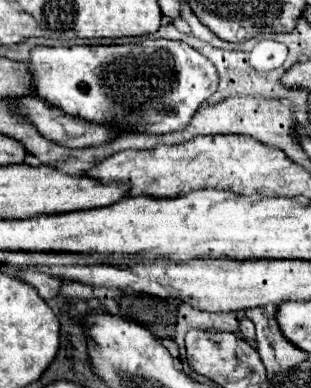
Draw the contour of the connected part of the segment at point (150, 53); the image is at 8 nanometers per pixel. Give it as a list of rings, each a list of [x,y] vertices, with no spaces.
[[[144,38],[142,44],[110,44],[110,46],[72,46],[72,48],[34,48],[32,56],[30,56],[30,72],[34,76],[34,94],[56,104],[58,108],[62,108],[64,112],[68,112],[70,116],[78,116],[96,124],[114,124],[118,128],[126,130],[140,130],[146,134],[166,134],[166,132],[174,132],[174,130],[182,130],[192,116],[196,114],[196,110],[200,108],[200,104],[204,100],[208,100],[216,88],[218,88],[218,72],[214,68],[214,64],[204,58],[200,52],[196,52],[194,48],[190,48],[184,42],[172,42],[172,40],[156,40],[156,38]]]

